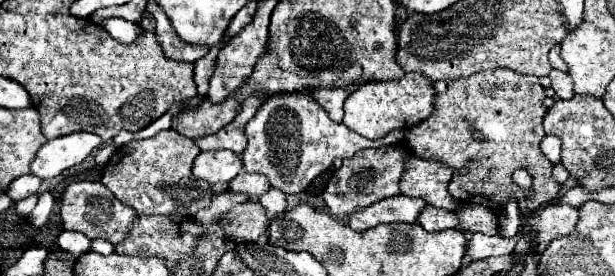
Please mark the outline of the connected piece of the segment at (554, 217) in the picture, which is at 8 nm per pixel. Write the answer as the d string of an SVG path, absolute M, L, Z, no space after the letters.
M553 204L553 206L544 208L536 216L534 212L530 212L528 216L522 218L522 226L526 222L532 224L532 228L536 230L532 238L538 242L538 250L542 250L542 246L548 246L552 238L572 234L578 222L578 208L572 208L568 204Z

